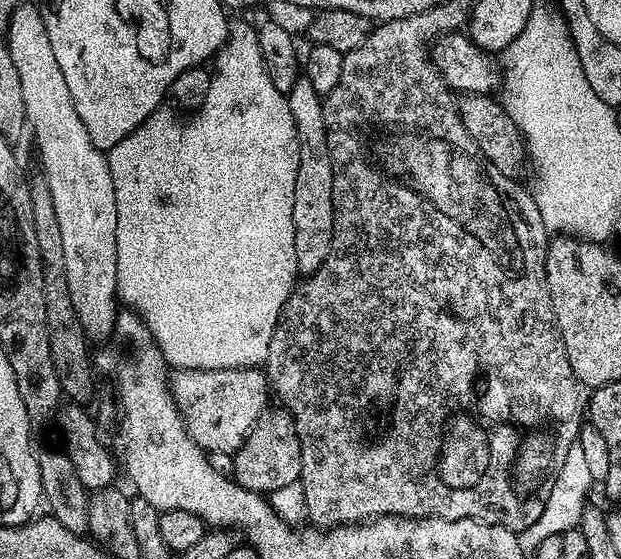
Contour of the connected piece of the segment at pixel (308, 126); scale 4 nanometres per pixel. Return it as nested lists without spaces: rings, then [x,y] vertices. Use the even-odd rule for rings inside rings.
[[[305,74],[299,75],[286,97],[288,110],[292,112],[292,122],[296,126],[296,138],[300,150],[300,166],[296,170],[296,194],[292,198],[292,230],[296,242],[296,262],[298,271],[303,277],[308,277],[321,266],[324,258],[328,258],[332,244],[332,158],[328,154],[328,130],[324,126],[323,97],[308,82]]]

